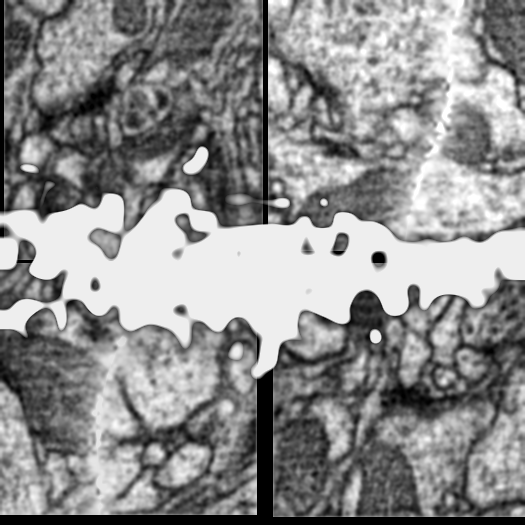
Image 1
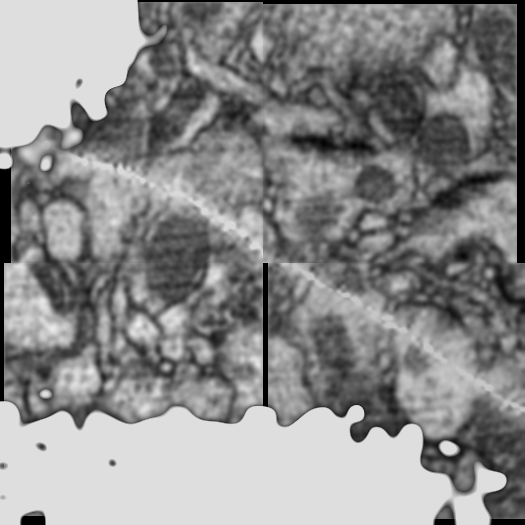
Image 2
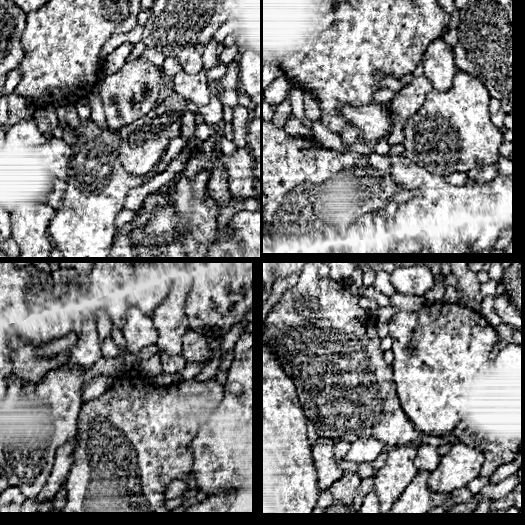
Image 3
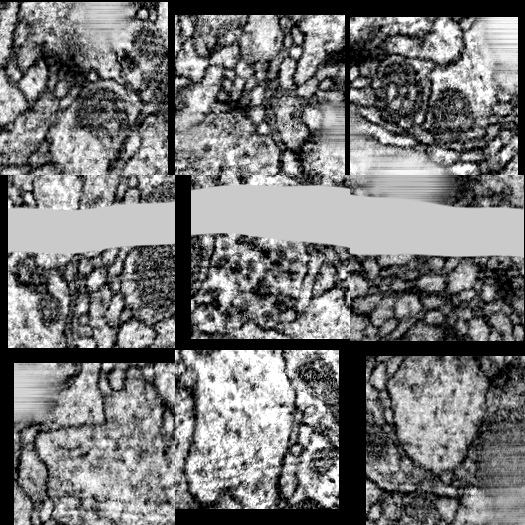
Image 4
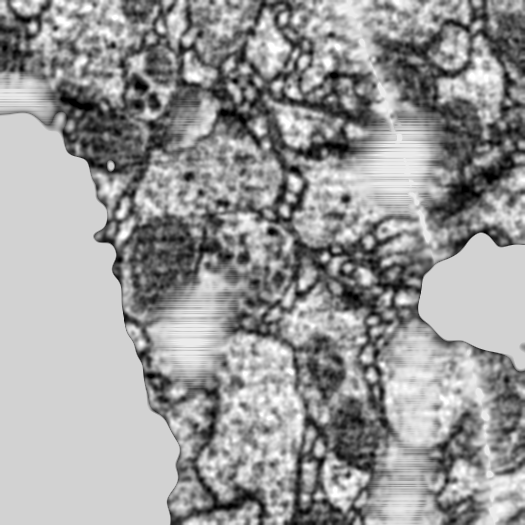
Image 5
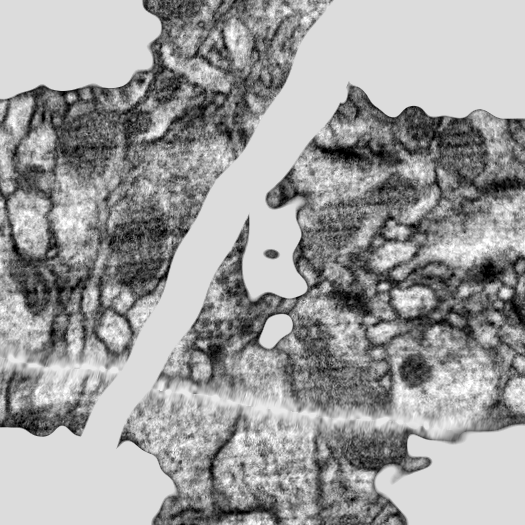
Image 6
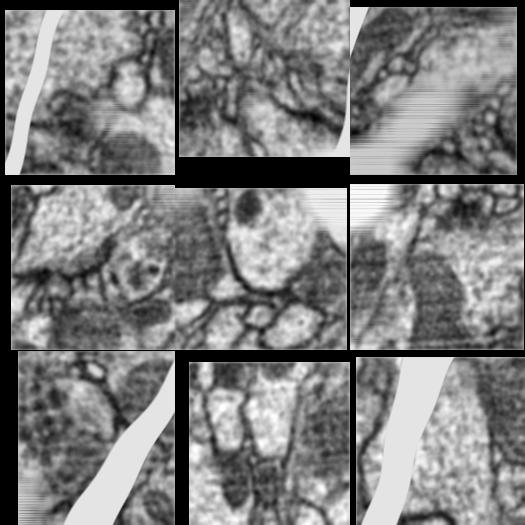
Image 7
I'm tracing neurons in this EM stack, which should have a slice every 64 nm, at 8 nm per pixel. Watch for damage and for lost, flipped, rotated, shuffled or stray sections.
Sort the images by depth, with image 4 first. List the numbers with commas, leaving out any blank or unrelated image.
4, 5, 2, 6, 7, 3, 1

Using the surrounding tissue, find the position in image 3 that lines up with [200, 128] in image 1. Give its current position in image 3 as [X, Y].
[185, 119]

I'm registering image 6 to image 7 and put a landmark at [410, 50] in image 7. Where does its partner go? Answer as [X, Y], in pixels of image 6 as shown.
[415, 222]

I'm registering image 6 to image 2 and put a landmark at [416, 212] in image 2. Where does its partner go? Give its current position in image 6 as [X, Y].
[441, 220]

